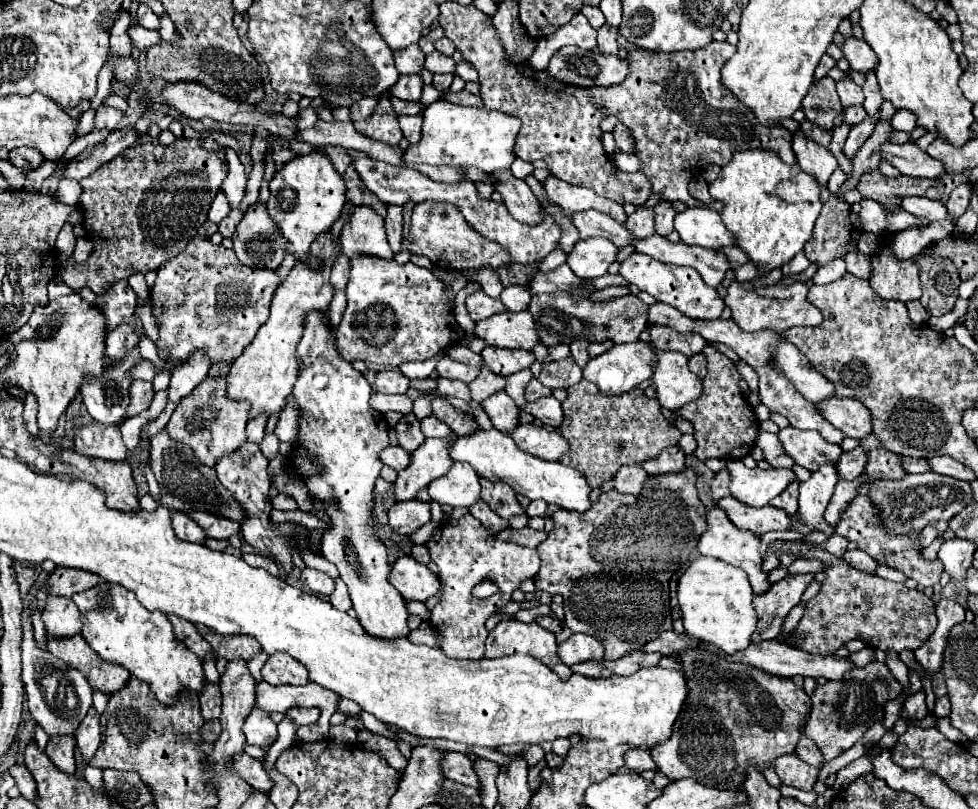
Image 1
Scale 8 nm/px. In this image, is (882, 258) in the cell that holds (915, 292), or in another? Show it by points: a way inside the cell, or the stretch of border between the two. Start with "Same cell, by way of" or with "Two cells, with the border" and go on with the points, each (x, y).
Same cell, by way of (894, 288)

